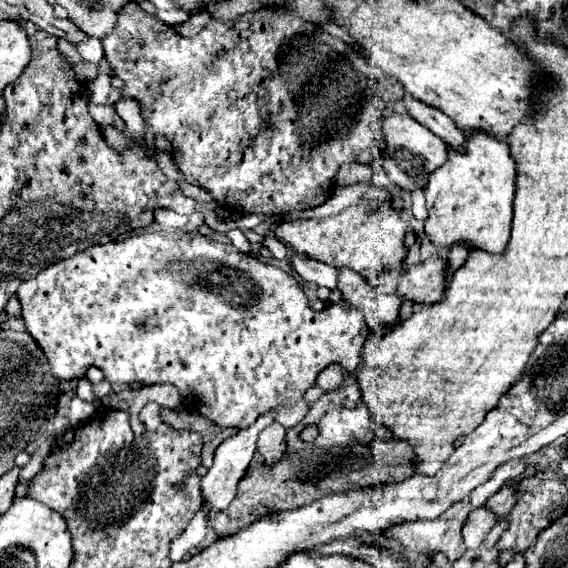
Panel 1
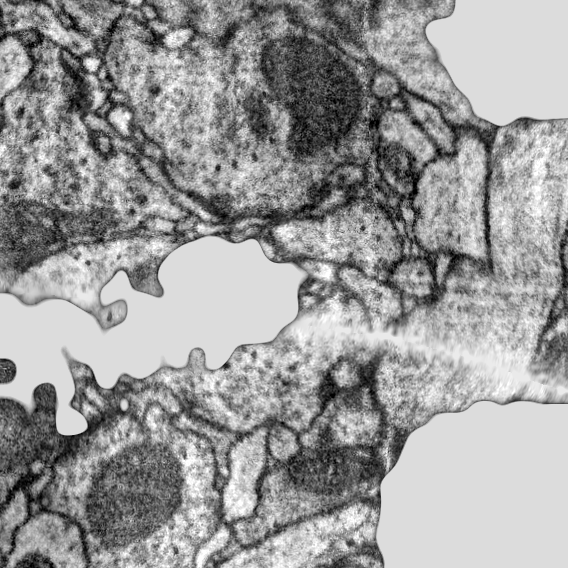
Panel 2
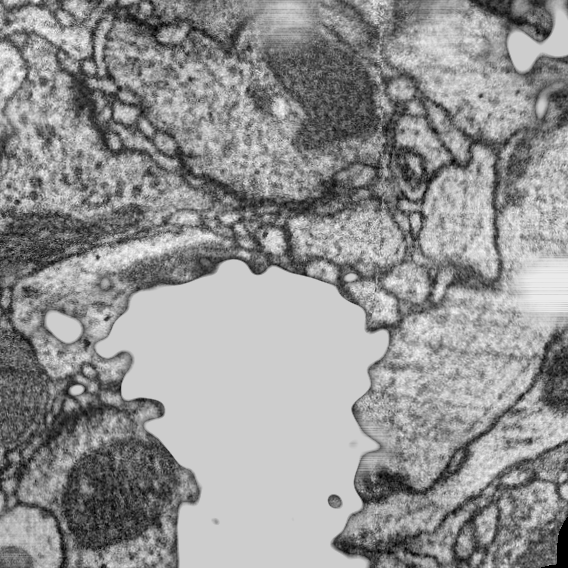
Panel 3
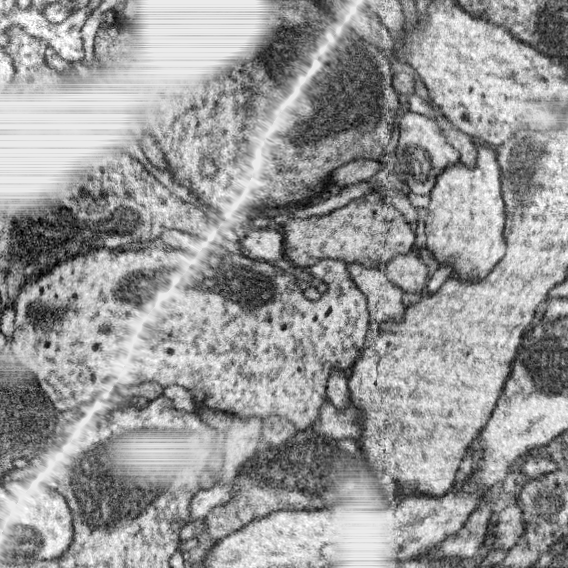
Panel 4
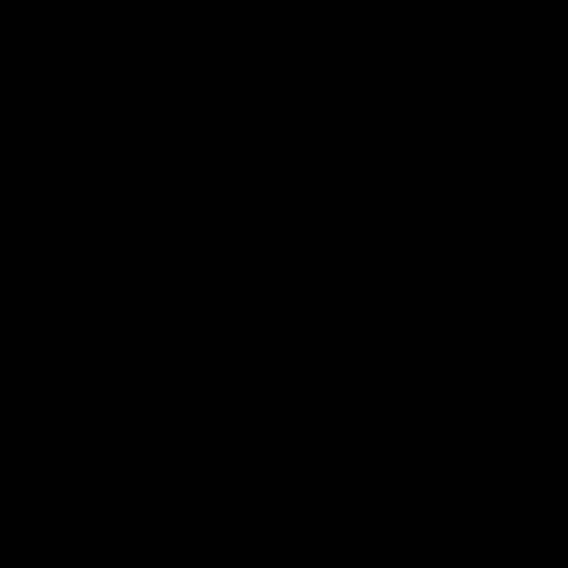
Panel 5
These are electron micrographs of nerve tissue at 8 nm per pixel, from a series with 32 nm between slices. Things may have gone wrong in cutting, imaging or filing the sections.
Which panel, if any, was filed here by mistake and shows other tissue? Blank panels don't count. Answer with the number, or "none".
none

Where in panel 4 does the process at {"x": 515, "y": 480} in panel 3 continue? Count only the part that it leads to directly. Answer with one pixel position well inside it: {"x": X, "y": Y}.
{"x": 537, "y": 466}

